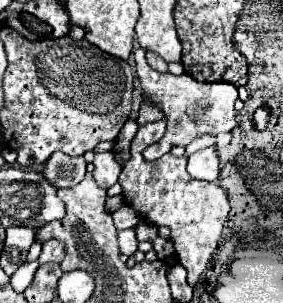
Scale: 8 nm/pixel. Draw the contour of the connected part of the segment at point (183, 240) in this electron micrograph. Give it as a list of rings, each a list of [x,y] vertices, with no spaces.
[[[161,119],[139,127],[137,135],[131,141],[131,157],[123,165],[119,185],[123,187],[125,203],[131,205],[145,221],[153,225],[167,225],[171,229],[171,241],[175,245],[177,261],[187,269],[187,283],[195,285],[205,271],[213,251],[217,249],[229,213],[229,201],[227,193],[217,183],[197,181],[187,173],[186,157],[175,157],[167,153],[153,163],[147,163],[143,159],[141,151],[163,137],[165,125],[167,121]]]

